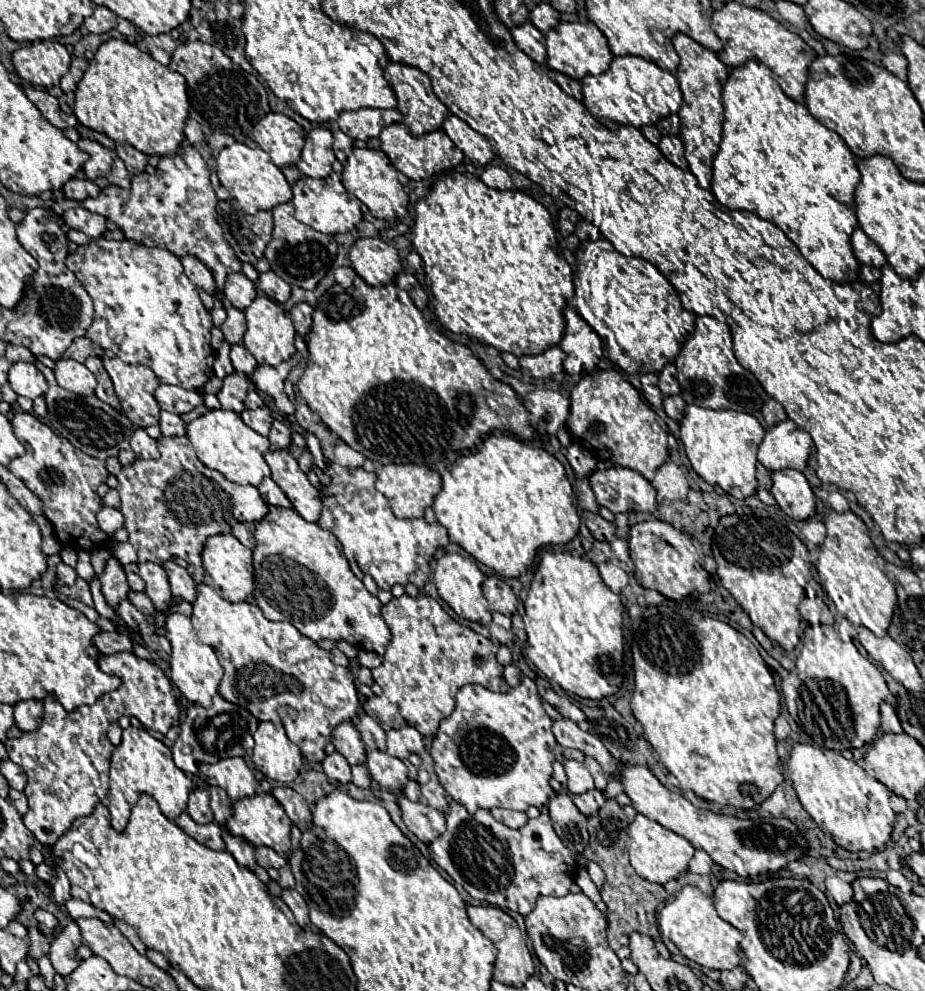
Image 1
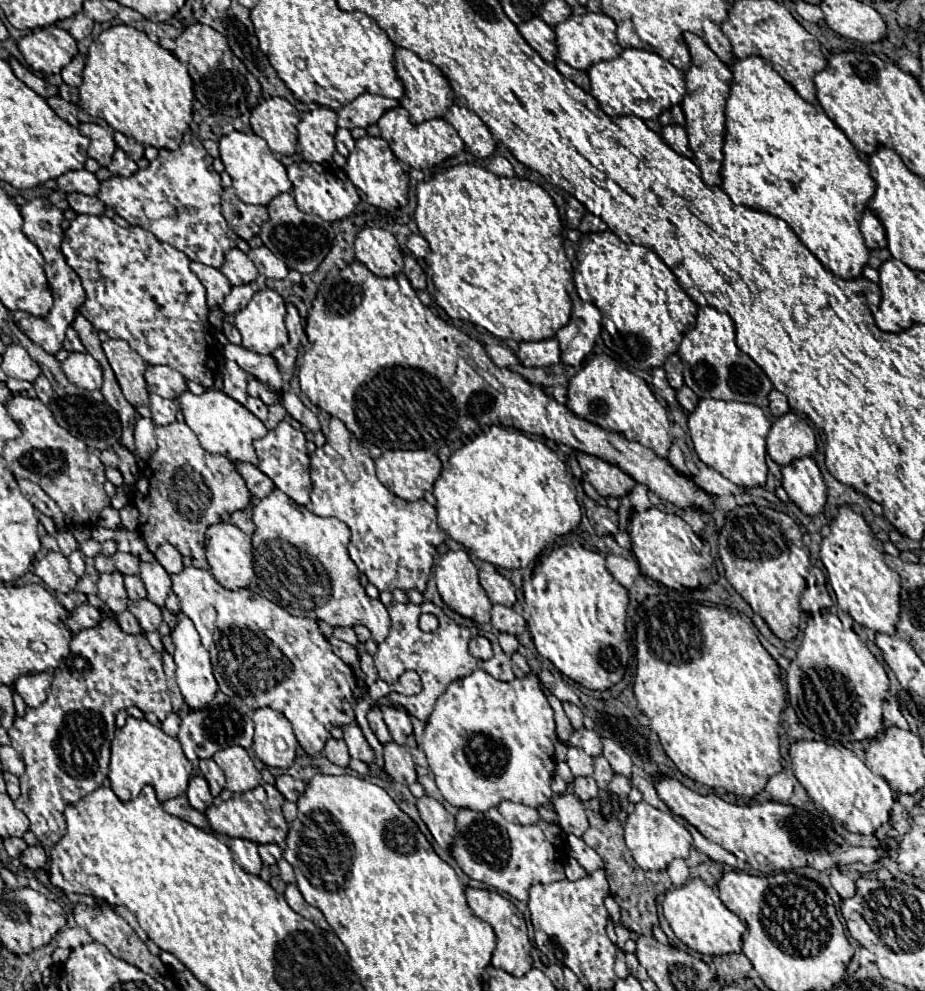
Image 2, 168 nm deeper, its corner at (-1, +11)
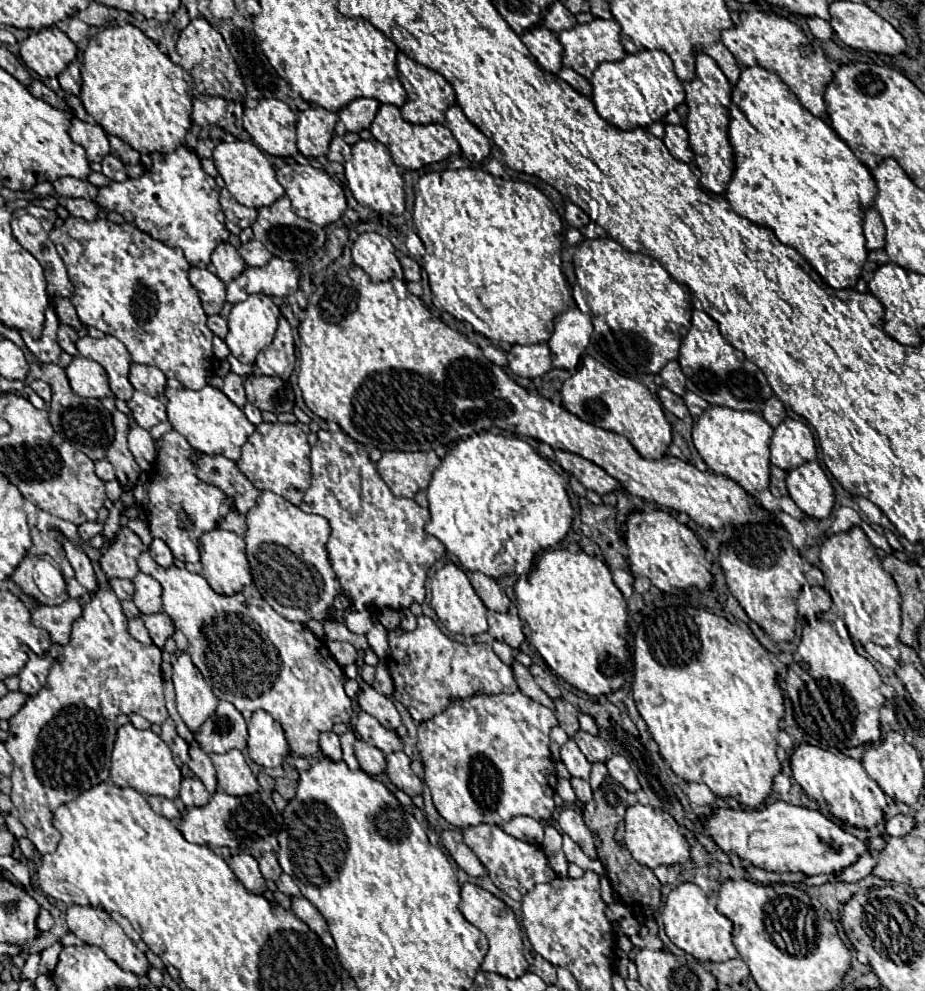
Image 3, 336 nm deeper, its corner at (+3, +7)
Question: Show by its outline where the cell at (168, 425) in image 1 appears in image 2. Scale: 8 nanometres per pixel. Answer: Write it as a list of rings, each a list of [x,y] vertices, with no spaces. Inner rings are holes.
[[[150,395],[150,405],[148,405],[150,413],[152,413],[152,421],[154,425],[170,425],[176,421],[176,413],[178,413],[178,405],[170,399],[158,397],[158,395]]]

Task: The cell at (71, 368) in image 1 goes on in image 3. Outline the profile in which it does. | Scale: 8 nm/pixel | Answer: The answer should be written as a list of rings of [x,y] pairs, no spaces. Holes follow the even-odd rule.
[[[74,357],[72,363],[66,367],[66,375],[68,375],[72,391],[80,397],[102,399],[102,397],[112,395],[108,387],[108,375],[92,359]]]

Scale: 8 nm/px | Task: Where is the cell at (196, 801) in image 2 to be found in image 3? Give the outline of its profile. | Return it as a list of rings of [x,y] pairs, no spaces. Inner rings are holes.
[[[186,777],[186,779],[182,779],[180,799],[186,807],[202,807],[208,803],[210,793],[206,791],[204,783],[198,777]]]

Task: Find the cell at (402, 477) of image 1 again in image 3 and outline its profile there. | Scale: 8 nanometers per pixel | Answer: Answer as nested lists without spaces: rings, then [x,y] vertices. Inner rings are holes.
[[[434,450],[404,452],[389,451],[382,455],[382,459],[376,463],[378,465],[378,473],[382,475],[382,479],[386,481],[386,485],[390,487],[390,491],[396,497],[414,497],[418,491],[426,491],[432,479],[432,471],[440,466],[441,459]]]

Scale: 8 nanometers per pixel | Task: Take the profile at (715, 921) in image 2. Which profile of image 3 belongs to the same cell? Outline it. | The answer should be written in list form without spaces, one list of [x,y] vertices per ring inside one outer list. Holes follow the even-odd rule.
[[[680,883],[670,891],[662,907],[662,921],[670,941],[698,961],[728,961],[738,957],[732,943],[732,921],[718,913],[716,903],[694,883]]]

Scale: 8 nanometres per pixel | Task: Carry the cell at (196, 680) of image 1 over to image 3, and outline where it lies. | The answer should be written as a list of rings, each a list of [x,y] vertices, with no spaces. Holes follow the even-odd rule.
[[[180,651],[176,657],[172,681],[176,687],[178,715],[190,731],[198,731],[200,725],[216,711],[218,699],[186,651]]]

